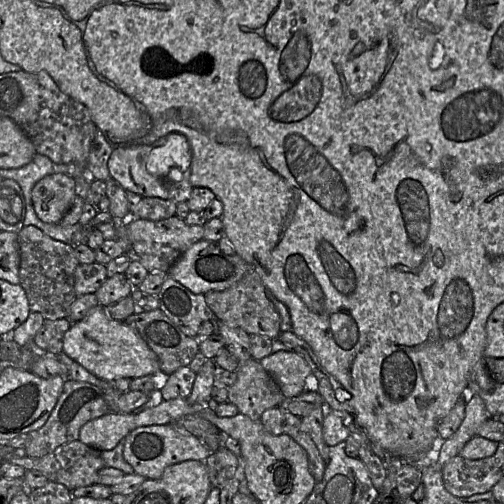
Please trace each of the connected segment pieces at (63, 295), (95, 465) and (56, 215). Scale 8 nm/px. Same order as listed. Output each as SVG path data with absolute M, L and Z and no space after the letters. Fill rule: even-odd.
M24 226L17 235L19 285L26 292L30 311L40 313L45 320L66 319L77 298L74 280L75 270L80 263L74 252L75 246L52 239L35 226Z
M79 439L61 445L43 457L31 458L26 456L23 458L11 458L3 462L21 466L26 471L38 471L48 481L62 484L70 491L97 484L99 471L105 467L104 460L101 457L101 451L82 443Z
M65 174L45 176L31 192L35 213L47 224L59 224L72 207L75 197L75 181Z

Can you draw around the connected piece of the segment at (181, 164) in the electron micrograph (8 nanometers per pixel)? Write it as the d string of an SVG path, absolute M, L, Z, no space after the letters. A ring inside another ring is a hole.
M171 133L152 145L114 148L108 159L110 176L125 190L137 193L143 198L158 197L177 204L187 202L192 193L190 166L190 144L181 133Z

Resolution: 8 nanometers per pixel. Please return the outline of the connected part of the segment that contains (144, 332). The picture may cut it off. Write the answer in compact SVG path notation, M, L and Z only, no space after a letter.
M160 308L134 313L123 322L136 330L157 355L160 372L165 375L189 366L199 352L198 340L186 336Z

